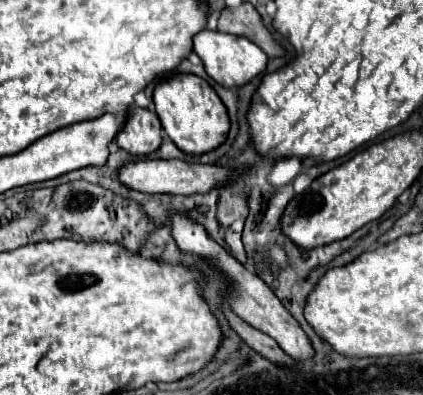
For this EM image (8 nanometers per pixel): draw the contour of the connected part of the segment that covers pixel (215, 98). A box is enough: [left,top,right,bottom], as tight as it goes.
[153,73,229,155]

